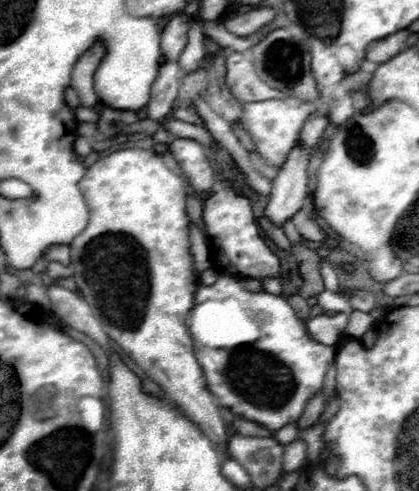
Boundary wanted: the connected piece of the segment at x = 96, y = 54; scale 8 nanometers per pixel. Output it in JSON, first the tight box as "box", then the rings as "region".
{"box":[71,42,105,106],"region":[[[97,42],[91,50],[87,50],[75,64],[71,74],[71,88],[77,92],[81,106],[95,106],[99,104],[99,98],[93,90],[93,74],[97,70],[99,60],[103,58],[105,48]]]}

